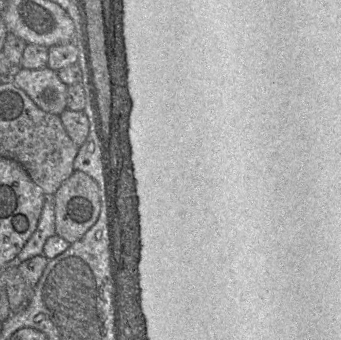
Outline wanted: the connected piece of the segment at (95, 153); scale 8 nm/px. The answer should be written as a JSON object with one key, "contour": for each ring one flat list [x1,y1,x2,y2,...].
{"contour":[[94,119,89,121,89,132,84,144,79,147,73,162,74,171,87,174,98,186,100,201,106,201,105,186,101,165,101,150,96,134]]}

